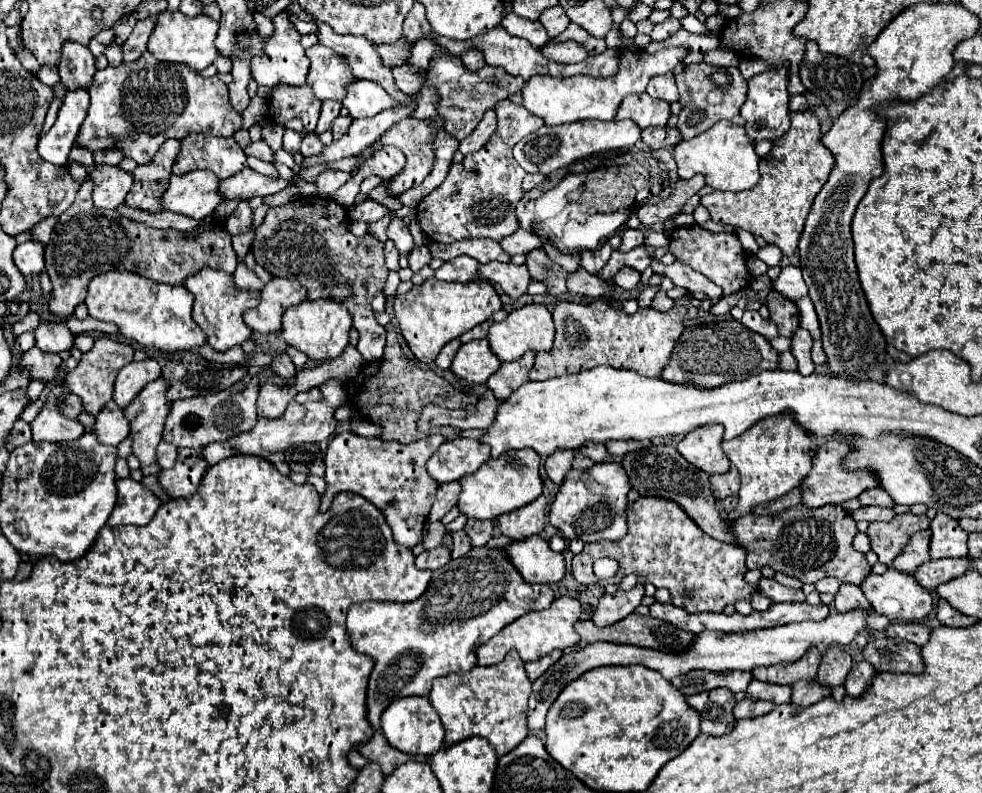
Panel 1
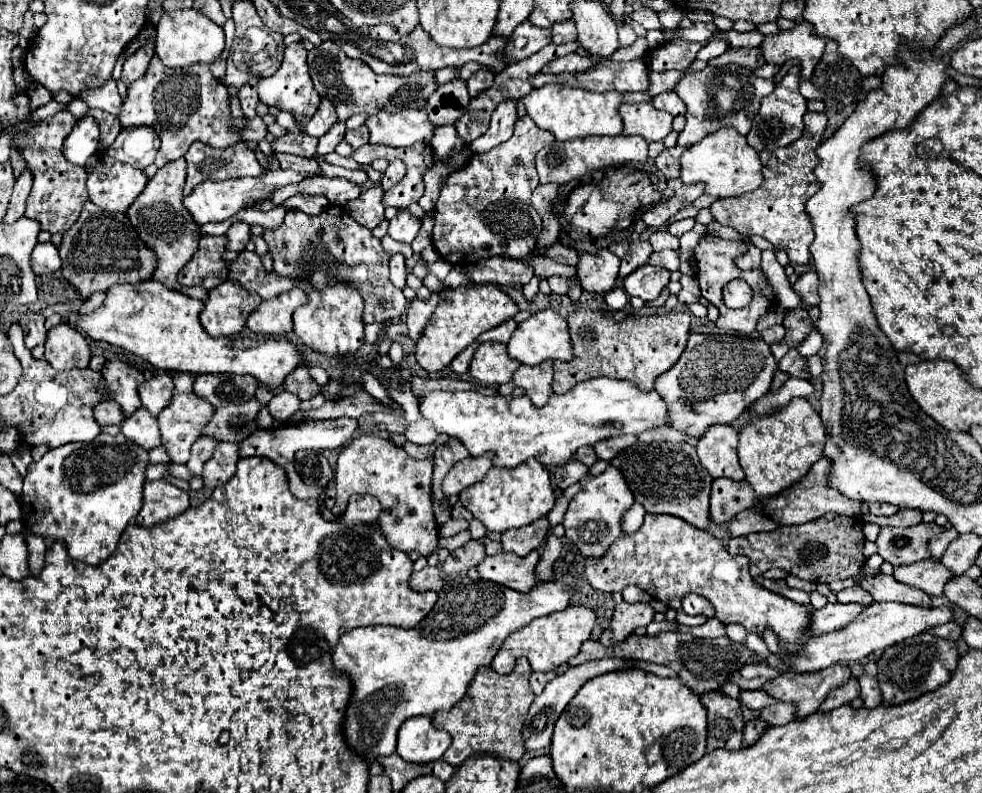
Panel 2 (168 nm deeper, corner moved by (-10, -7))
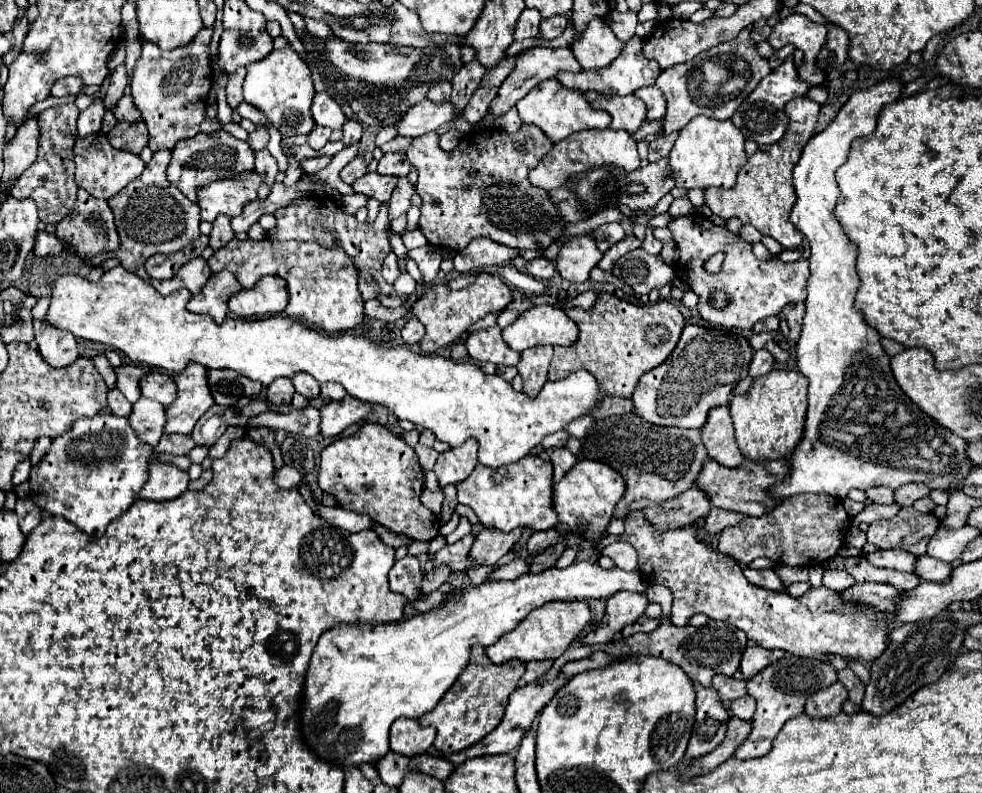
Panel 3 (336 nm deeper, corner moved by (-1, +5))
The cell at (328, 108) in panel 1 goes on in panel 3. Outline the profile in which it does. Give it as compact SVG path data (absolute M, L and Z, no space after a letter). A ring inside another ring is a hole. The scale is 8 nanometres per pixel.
M317 127L317 129L313 129L313 133L309 135L307 143L311 145L311 149L321 151L321 149L325 147L325 143L329 141L329 137L331 137L331 129L327 129L327 127Z

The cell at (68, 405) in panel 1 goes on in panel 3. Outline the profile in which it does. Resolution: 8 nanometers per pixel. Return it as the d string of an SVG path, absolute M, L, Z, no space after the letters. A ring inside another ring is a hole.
M117 389L111 391L111 397L109 397L109 407L111 407L111 413L113 415L119 415L119 417L129 417L131 415L131 409L133 405L125 399L125 395Z

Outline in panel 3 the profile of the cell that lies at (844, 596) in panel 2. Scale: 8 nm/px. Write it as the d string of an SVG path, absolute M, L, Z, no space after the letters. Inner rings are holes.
M825 569L823 585L829 587L829 589L835 589L835 591L843 591L843 589L849 589L851 585L855 585L855 581L851 581L851 575L847 571Z

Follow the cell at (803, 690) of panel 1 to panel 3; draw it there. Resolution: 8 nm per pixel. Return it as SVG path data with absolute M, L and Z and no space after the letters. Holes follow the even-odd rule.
M747 695L747 697L741 697L741 699L735 699L735 701L731 703L729 711L731 711L735 717L739 717L739 719L749 721L749 719L753 717L753 713L755 713L755 699L749 697L749 695Z

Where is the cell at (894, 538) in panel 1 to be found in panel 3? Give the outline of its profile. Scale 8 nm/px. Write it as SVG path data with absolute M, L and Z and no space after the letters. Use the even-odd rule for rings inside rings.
M903 507L893 519L871 523L867 541L879 549L899 547L917 557L927 551L927 541L937 529L939 519L933 513L919 513L913 507Z

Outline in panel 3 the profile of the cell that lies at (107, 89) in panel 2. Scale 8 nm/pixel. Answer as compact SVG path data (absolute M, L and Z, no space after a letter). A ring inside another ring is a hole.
M129 93L119 101L119 105L115 105L115 117L117 117L117 121L129 121L129 123L143 121L141 111L137 107L133 107L133 99Z

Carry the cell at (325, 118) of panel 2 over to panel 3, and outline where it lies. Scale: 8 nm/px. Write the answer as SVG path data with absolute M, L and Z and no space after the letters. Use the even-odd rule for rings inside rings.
M317 93L313 99L313 119L317 125L323 127L331 127L331 129L341 129L343 123L347 121L345 113L341 111L341 107L327 95L327 93Z

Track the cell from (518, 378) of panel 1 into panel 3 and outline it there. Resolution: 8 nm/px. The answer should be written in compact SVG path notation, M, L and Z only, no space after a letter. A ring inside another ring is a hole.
M531 347L521 353L521 361L517 365L519 375L523 379L523 393L535 397L541 387L547 383L547 369L553 359L553 347Z

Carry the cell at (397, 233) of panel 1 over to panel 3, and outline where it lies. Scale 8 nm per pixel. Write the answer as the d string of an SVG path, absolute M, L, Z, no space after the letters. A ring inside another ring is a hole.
M399 177L399 183L397 183L397 187L387 203L391 209L391 219L397 219L399 215L409 211L413 195L415 195L415 185L411 185L407 177Z

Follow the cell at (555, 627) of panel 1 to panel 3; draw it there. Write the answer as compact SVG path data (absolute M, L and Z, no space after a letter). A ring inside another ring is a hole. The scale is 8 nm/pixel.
M551 601L533 613L527 615L523 623L519 623L511 633L505 633L495 645L487 647L487 657L495 663L507 663L511 659L519 659L521 663L541 661L541 659L557 659L565 653L565 649L577 639L583 627L591 621L589 607L585 601Z

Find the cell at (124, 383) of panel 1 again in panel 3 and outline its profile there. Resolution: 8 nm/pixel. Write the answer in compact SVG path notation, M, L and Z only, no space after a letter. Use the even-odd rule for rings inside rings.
M153 371L147 377L143 377L141 393L143 393L143 397L155 399L165 407L169 407L177 399L177 387L175 387L173 377L167 373L161 373L161 371Z

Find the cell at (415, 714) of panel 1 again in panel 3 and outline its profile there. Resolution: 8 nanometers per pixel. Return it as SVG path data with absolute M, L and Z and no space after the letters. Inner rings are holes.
M399 719L391 725L391 751L407 757L421 755L433 745L435 733L433 727L421 727L417 719Z

